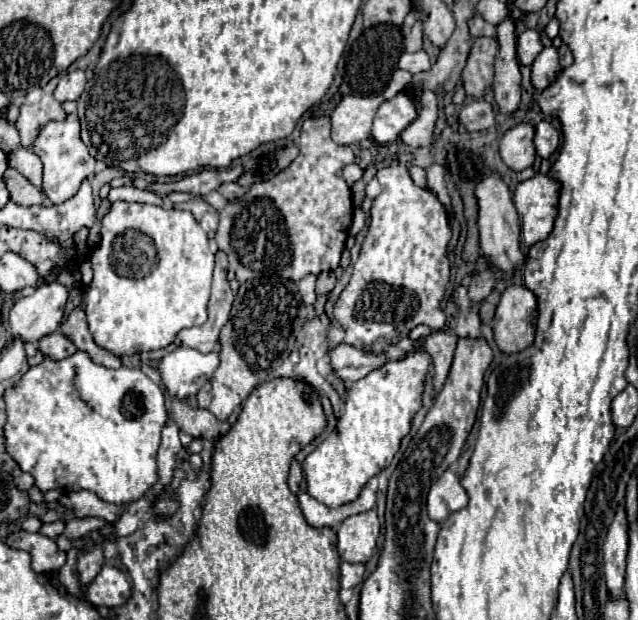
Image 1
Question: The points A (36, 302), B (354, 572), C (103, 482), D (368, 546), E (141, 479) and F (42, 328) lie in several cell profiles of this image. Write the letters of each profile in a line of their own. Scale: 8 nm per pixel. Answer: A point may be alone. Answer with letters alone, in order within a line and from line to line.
A F
B
C E
D

